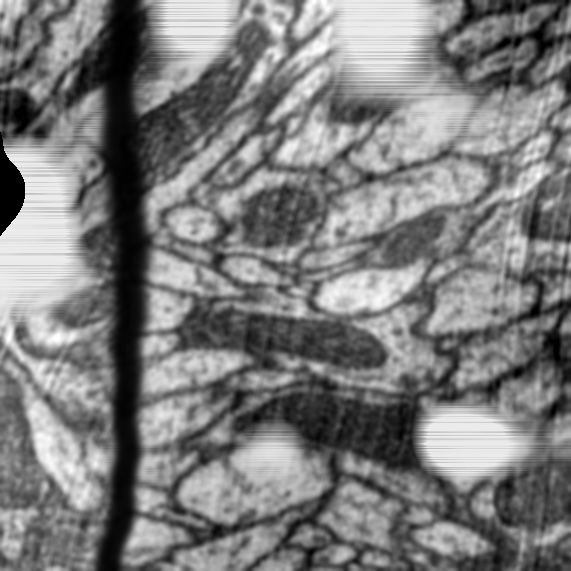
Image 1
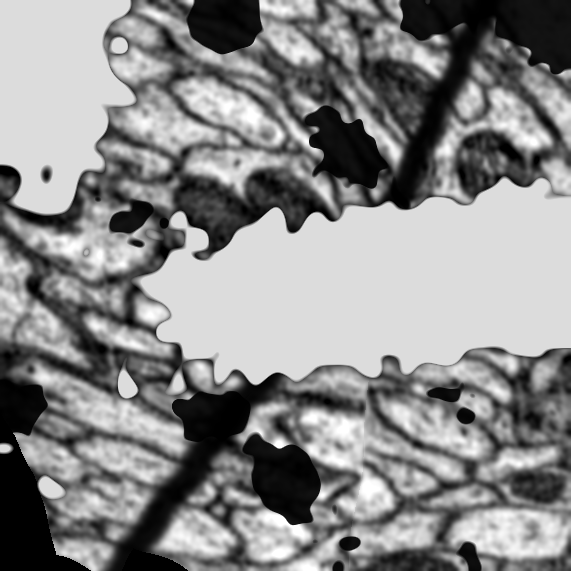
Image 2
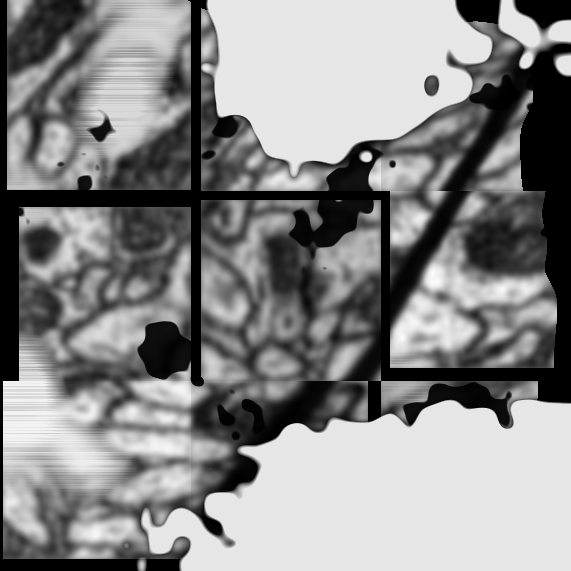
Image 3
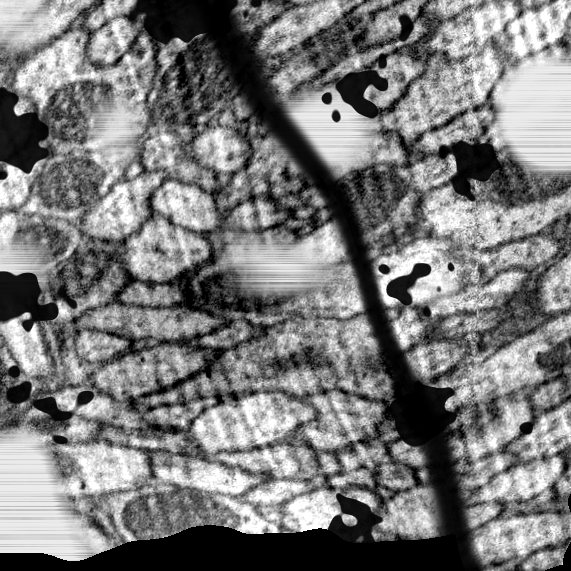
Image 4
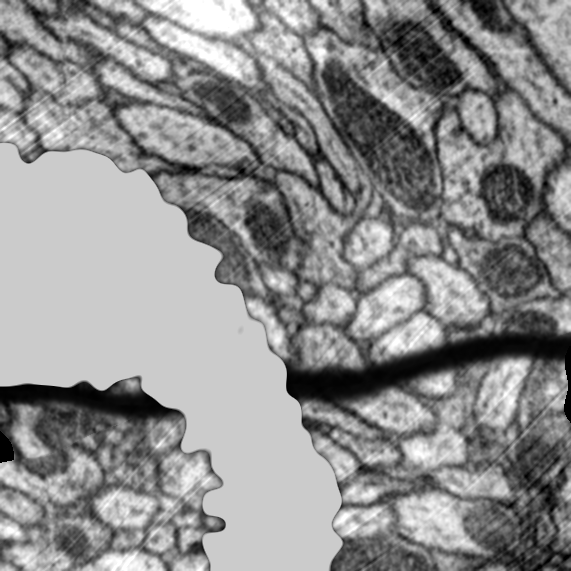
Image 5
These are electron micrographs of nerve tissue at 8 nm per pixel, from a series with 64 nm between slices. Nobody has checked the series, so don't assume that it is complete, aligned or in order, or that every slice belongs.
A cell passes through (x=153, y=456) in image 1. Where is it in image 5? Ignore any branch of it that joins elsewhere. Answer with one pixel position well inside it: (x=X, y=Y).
(x=369, y=455)

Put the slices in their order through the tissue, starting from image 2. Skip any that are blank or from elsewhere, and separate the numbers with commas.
2, 4, 5, 3, 1

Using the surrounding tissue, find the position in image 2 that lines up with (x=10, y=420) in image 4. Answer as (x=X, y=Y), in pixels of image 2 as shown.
(x=568, y=482)

